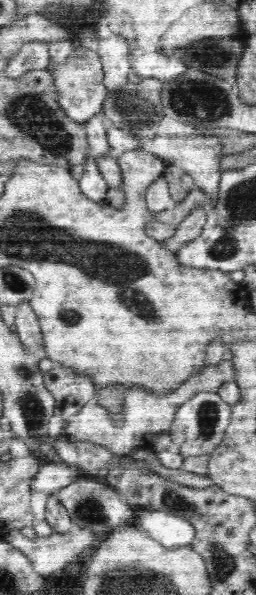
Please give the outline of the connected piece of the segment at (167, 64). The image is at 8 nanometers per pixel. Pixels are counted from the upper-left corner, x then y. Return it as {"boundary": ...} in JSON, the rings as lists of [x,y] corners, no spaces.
{"boundary":[[[132,51],[131,71],[142,75],[141,78],[156,77],[162,83],[183,74],[187,65],[177,55],[156,52]]]}

